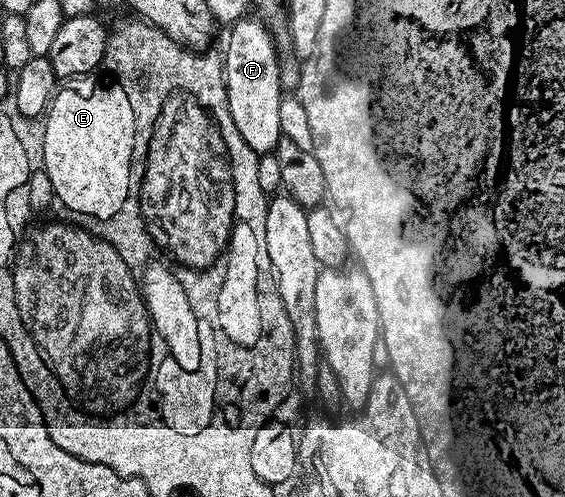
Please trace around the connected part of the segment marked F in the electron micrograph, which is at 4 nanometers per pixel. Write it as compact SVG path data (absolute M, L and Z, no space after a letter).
M245 16L230 27L227 50L223 52L228 119L256 153L268 155L282 138L279 124L279 106L283 97L282 67L273 36L260 19L253 18Z

